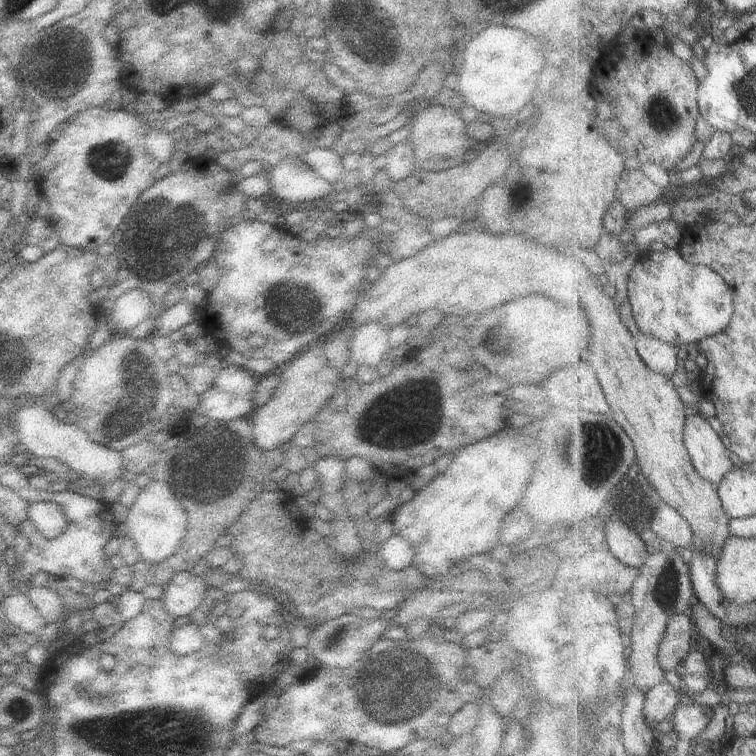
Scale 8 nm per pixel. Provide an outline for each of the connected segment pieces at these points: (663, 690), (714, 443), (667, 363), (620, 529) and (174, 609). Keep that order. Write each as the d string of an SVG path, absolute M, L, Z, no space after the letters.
M670 681L661 682L654 690L650 690L645 706L648 724L654 729L656 724L662 724L670 719L672 713L681 705L681 696L682 694Z
M701 412L689 417L685 434L686 446L696 470L704 479L720 485L736 468L732 460L733 452L726 448L722 436Z
M644 331L635 337L637 348L645 359L646 364L658 373L667 374L673 377L680 368L678 364L679 348L675 344L664 342L660 338L654 338Z
M612 520L608 524L608 542L610 542L610 550L612 554L626 563L628 566L638 567L644 566L646 560L650 558L650 548L646 544L644 538L638 538L638 534L624 526L624 522L620 520Z
M182 571L174 575L161 599L172 618L191 616L204 602L208 587L204 577Z

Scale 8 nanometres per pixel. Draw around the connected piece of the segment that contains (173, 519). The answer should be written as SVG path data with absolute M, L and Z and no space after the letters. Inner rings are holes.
M152 480L140 489L137 499L129 507L129 515L124 525L128 528L130 538L134 541L142 559L150 564L158 564L170 558L182 544L187 530L186 510L166 482Z

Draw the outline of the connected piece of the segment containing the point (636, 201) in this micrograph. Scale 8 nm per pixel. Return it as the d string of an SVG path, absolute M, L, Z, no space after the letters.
M645 167L626 169L625 176L618 185L617 200L623 208L633 213L660 201L664 197L664 189L660 183L650 180Z

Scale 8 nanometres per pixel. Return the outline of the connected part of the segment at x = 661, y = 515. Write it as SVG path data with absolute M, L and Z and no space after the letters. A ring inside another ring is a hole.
M662 506L652 520L654 533L662 540L681 548L691 549L694 531L688 519L673 506Z

